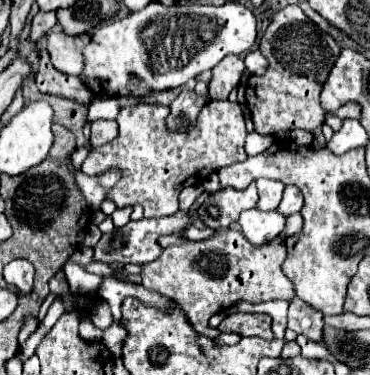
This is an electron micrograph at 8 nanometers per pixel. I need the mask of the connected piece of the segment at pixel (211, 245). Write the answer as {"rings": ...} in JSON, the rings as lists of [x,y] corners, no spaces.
{"rings":[[[228,228],[220,230],[216,236],[200,242],[186,242],[180,246],[168,246],[160,258],[142,264],[144,288],[158,292],[166,298],[176,300],[196,330],[208,338],[218,338],[220,330],[208,324],[210,316],[230,308],[238,300],[266,302],[266,300],[286,300],[294,298],[294,288],[282,272],[282,262],[286,258],[284,240],[278,236],[262,246],[250,246],[242,232]]]}

